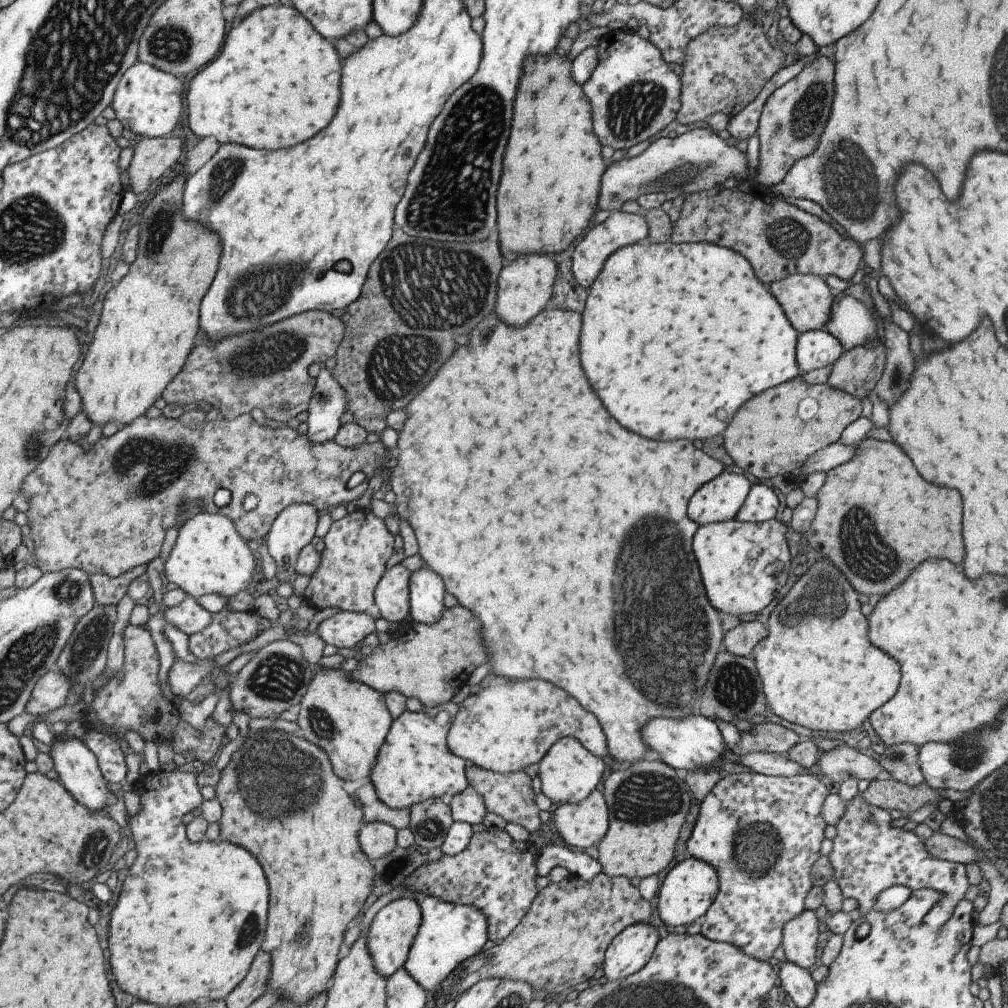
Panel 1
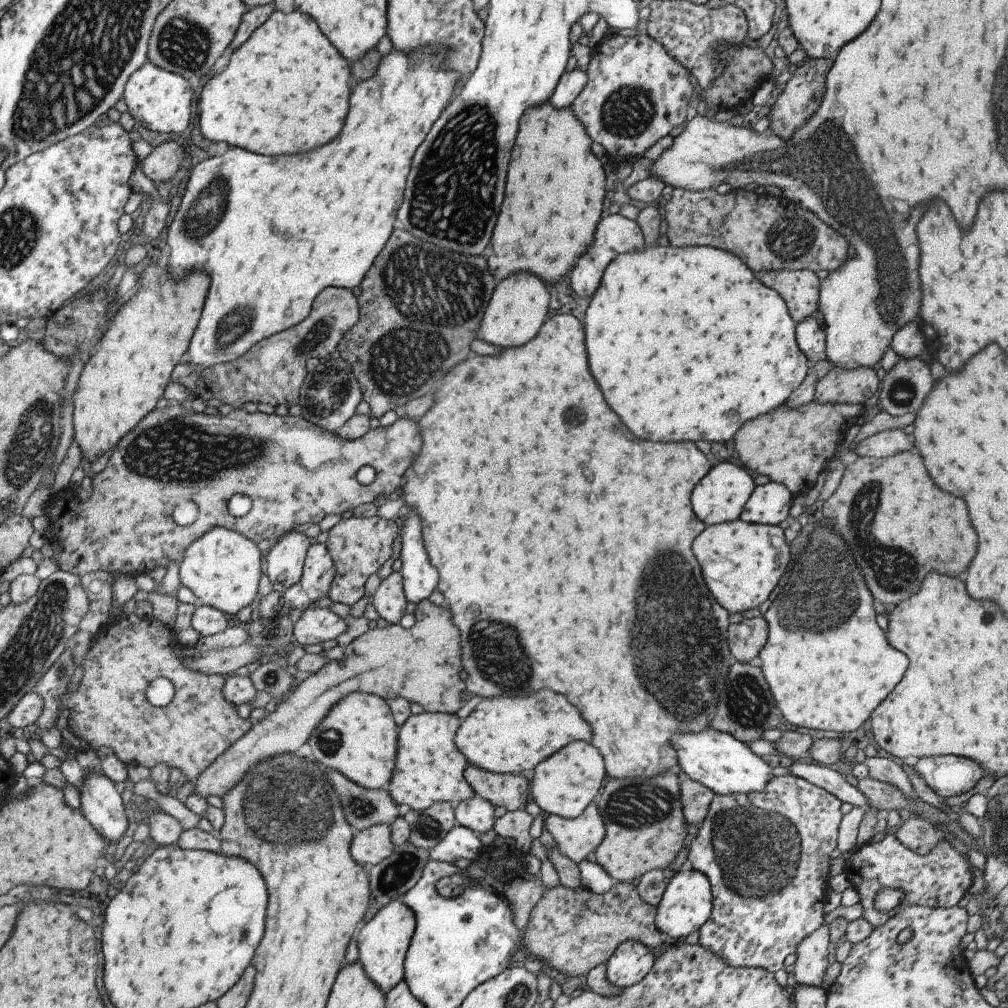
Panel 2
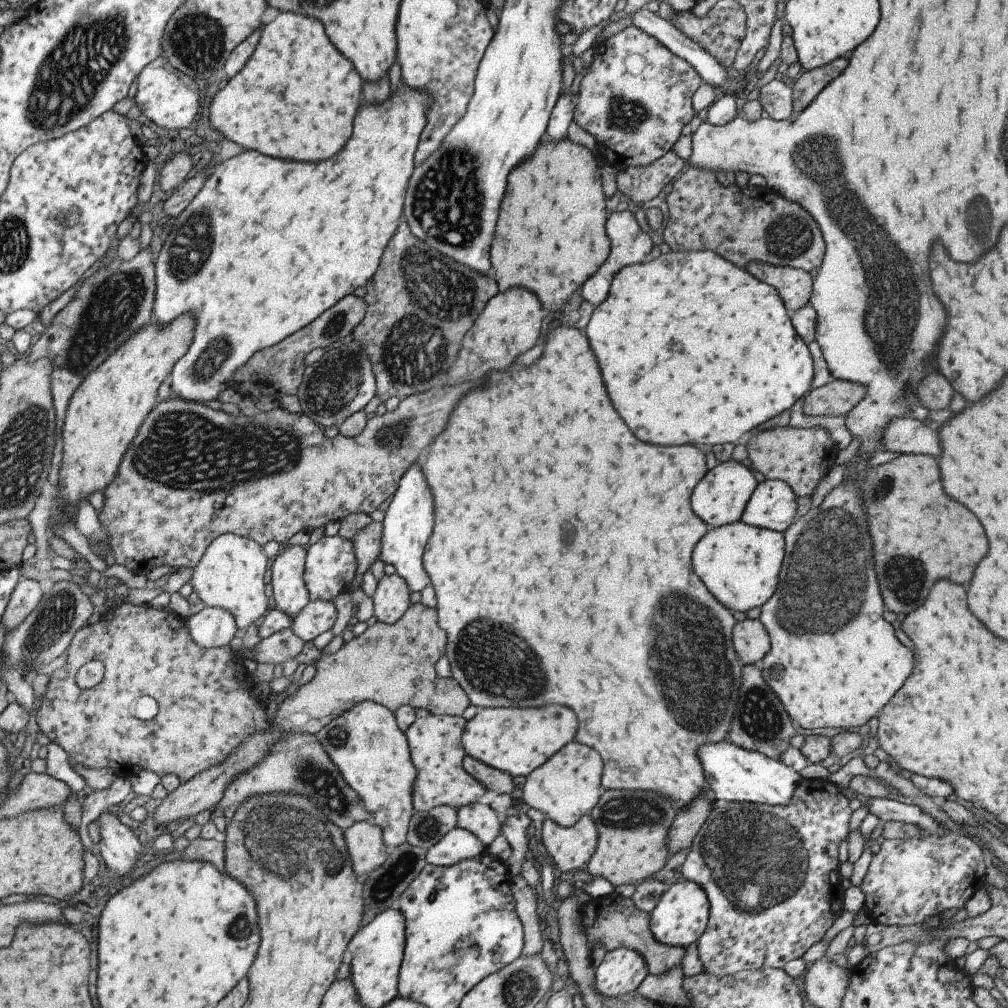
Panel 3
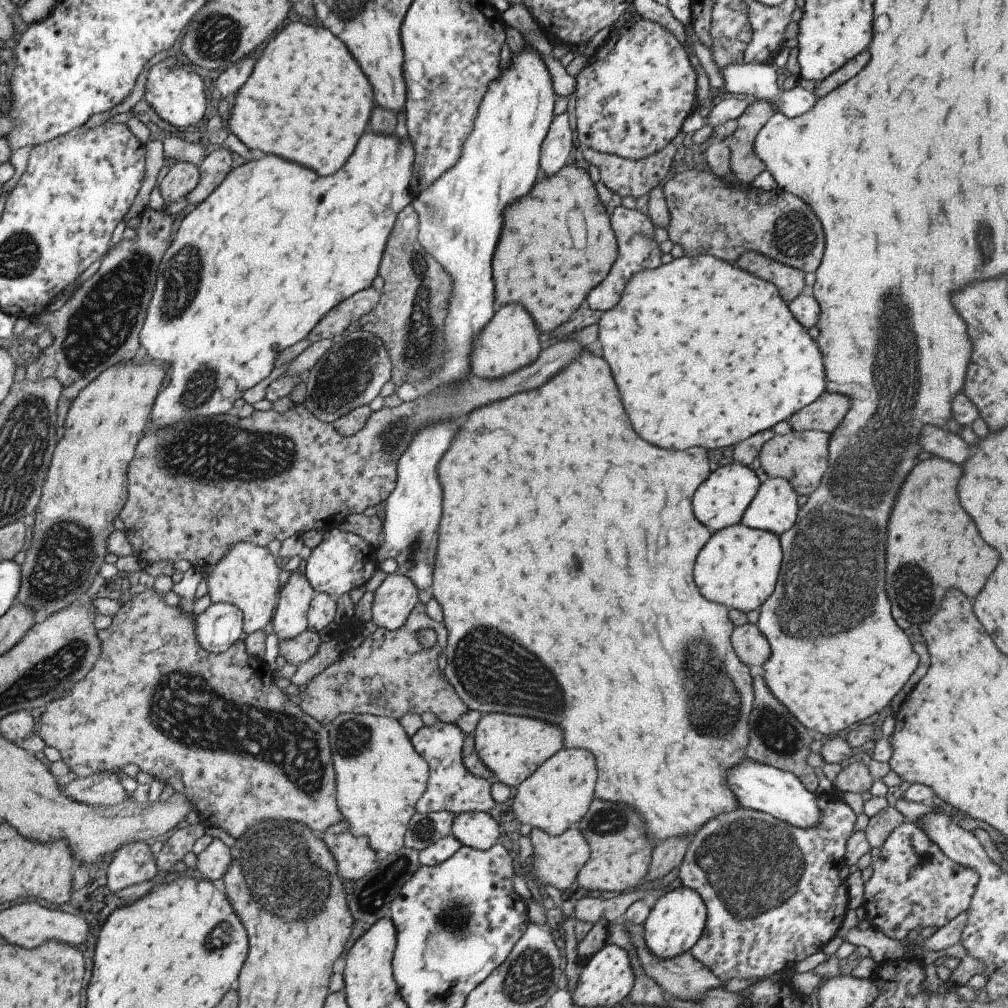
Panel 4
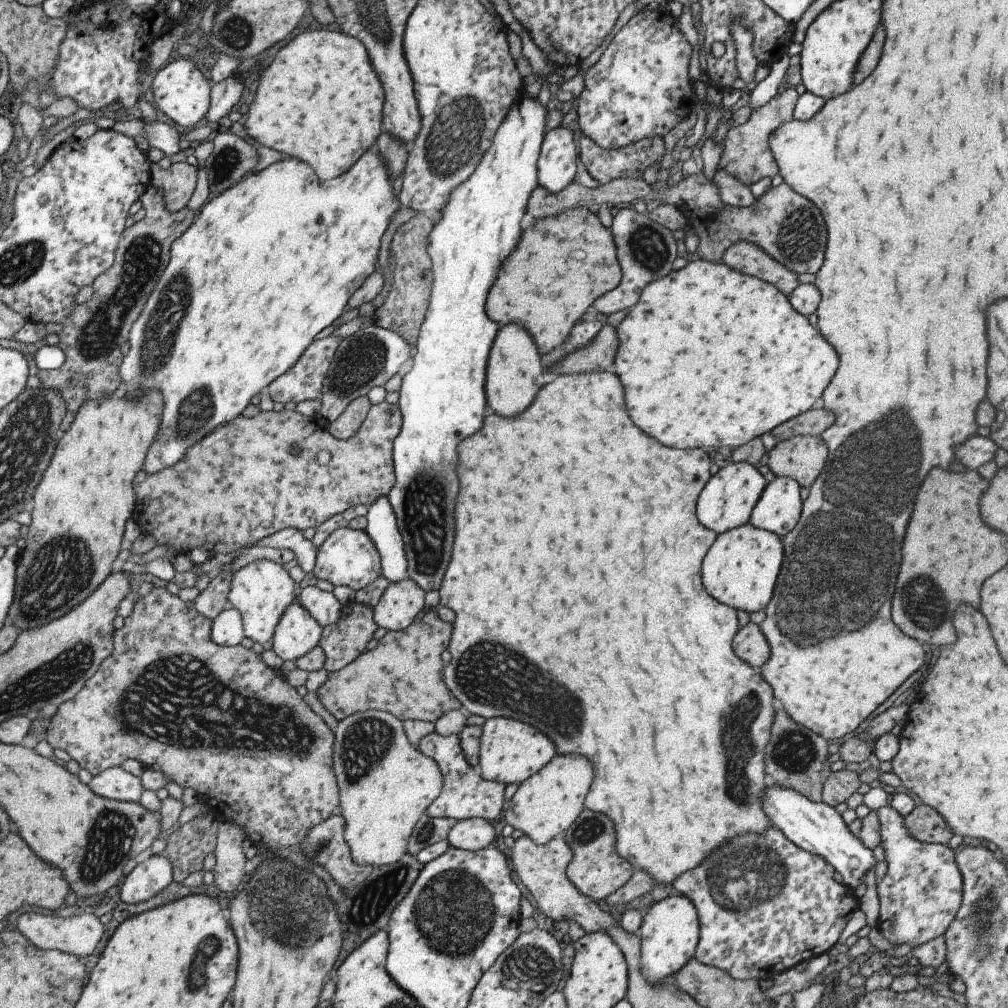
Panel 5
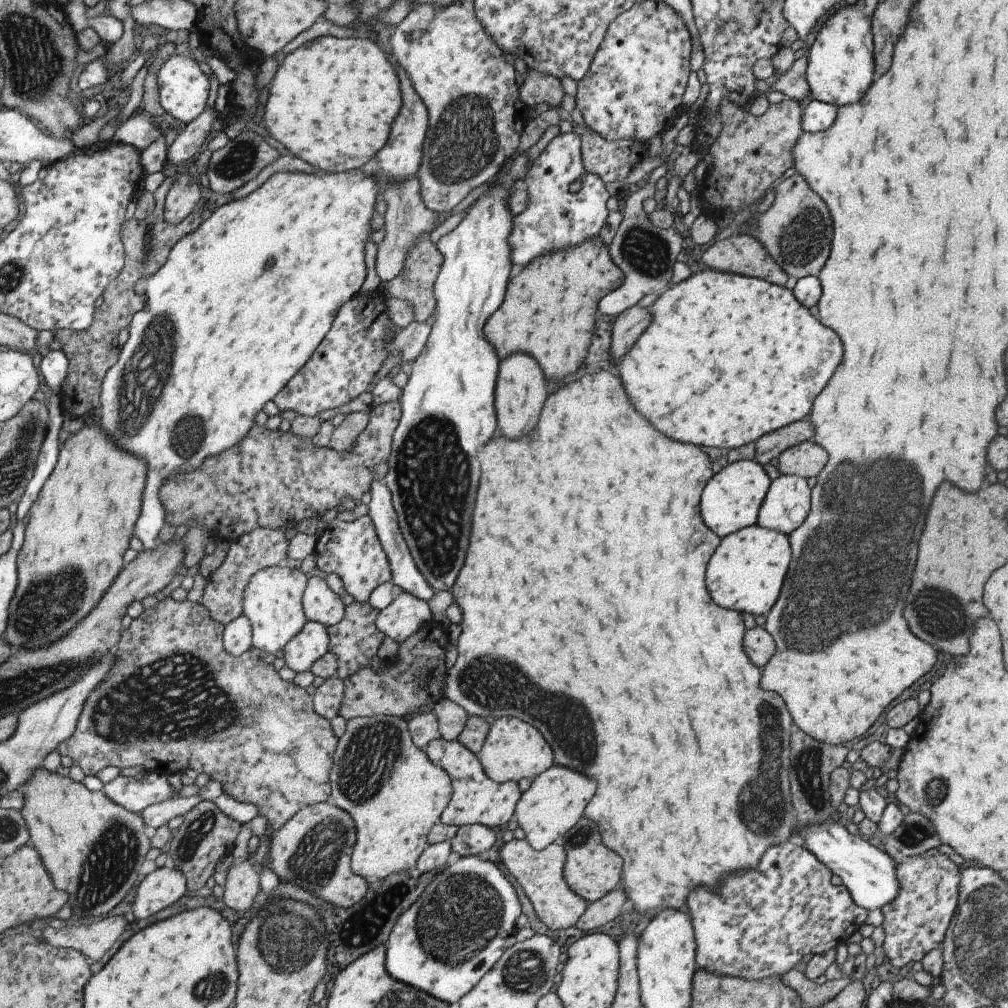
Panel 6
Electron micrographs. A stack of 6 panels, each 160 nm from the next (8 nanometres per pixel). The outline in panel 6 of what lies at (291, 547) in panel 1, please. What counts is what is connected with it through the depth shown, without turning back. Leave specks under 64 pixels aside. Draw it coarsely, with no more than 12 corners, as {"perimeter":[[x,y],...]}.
{"perimeter":[[306,619],[283,645],[284,665],[307,671],[327,652],[326,626]]}

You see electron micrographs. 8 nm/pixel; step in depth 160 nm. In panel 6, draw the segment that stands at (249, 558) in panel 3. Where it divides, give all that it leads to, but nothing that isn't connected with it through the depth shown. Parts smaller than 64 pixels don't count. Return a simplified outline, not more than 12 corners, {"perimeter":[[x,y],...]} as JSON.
{"perimeter":[[299,569],[254,572],[241,597],[251,649],[275,654],[305,620]]}

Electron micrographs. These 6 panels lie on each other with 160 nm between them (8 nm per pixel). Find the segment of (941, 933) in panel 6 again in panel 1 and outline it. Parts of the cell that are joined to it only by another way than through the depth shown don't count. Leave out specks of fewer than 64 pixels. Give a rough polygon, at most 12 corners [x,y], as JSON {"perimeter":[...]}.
{"perimeter":[[856,794],[827,858],[861,915],[902,885],[942,897],[967,890],[965,865],[941,861],[889,811]]}

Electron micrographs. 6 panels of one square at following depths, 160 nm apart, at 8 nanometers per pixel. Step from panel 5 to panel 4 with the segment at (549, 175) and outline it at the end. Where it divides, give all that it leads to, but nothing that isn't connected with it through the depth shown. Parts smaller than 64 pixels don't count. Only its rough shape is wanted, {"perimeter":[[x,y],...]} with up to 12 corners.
{"perimeter":[[566,113],[552,118],[540,144],[543,174],[564,167],[571,150]]}

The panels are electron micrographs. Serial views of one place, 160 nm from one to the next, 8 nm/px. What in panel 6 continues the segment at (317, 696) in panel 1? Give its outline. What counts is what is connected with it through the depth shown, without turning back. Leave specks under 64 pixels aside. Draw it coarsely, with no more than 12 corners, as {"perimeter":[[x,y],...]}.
{"perimeter":[[395,715],[347,719],[329,802],[351,872],[414,870],[449,775]]}

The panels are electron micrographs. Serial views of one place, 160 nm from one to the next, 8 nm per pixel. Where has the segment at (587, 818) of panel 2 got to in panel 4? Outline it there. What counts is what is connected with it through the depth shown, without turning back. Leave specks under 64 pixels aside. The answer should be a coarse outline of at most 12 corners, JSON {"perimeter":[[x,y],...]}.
{"perimeter":[[577,826],[549,836],[532,828],[527,863],[536,882],[563,892],[590,848]]}

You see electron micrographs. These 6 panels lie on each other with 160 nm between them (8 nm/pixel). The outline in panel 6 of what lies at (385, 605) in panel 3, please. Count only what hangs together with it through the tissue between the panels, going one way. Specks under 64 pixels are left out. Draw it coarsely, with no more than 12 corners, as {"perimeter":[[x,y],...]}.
{"perimeter":[[395,590],[374,625],[402,643],[427,621],[427,603]]}

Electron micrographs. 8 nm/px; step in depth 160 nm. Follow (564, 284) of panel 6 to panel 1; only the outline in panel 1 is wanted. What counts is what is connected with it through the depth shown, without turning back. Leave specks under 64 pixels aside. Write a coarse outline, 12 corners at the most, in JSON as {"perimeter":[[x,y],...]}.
{"perimeter":[[562,51],[522,64],[497,186],[501,256],[559,252],[603,174]]}

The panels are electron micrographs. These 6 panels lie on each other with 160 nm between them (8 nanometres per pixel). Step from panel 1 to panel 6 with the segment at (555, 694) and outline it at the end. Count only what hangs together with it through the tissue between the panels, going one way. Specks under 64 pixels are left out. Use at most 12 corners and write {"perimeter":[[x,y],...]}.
{"perimeter":[[499,717],[477,754],[496,783],[534,779],[553,764],[530,724]]}

